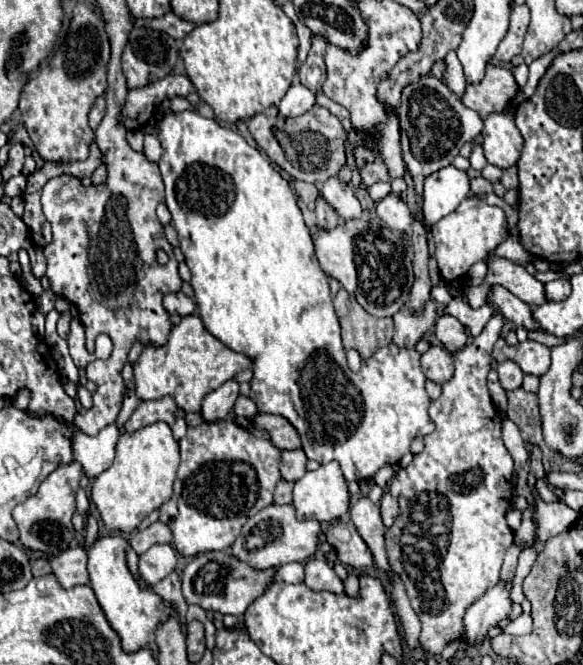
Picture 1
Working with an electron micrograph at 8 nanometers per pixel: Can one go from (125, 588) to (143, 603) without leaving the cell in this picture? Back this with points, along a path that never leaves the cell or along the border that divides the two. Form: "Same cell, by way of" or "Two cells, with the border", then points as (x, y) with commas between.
Same cell, by way of (131, 597)

